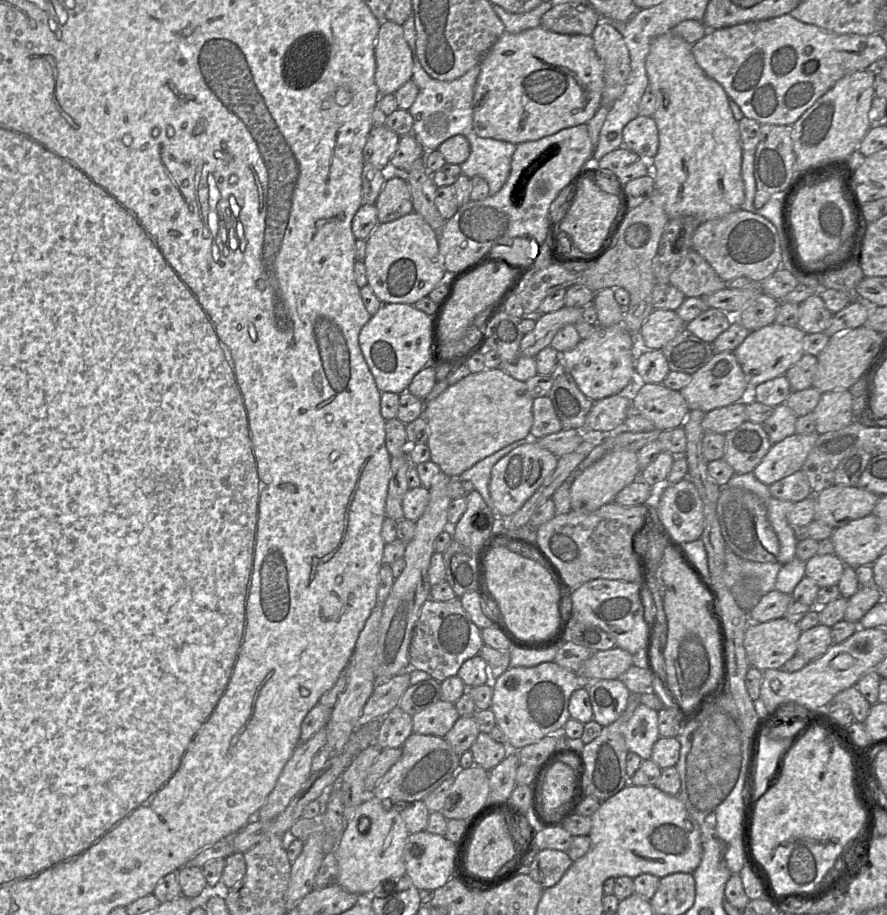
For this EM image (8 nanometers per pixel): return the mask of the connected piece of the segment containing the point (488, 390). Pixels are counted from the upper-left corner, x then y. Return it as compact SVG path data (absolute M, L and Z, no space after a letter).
M500 368L470 373L448 386L436 399L425 403L422 416L429 426L427 444L430 449L430 460L446 475L458 477L480 460L529 435L533 424L533 401L526 382L514 379Z

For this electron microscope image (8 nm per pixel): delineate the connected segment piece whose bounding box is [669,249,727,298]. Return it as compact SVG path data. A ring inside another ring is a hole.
M690 249L678 267L671 273L669 284L680 290L686 298L705 297L727 287L710 264Z

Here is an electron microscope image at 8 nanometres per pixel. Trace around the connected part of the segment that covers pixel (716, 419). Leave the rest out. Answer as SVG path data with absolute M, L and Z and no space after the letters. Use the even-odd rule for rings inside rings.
M743 400L705 413L702 428L705 433L726 434L745 421L746 404Z

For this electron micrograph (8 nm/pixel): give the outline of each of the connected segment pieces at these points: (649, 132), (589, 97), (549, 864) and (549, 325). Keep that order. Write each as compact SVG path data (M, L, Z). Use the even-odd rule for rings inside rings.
M638 115L622 130L623 146L642 158L653 158L657 153L658 129L652 116Z
M541 26L517 34L505 31L483 56L479 66L472 109L473 130L482 138L515 145L539 140L562 129L587 124L601 105L604 68L591 36L562 35Z
M552 849L538 850L527 873L543 889L556 885L573 861L566 852Z
M562 307L558 311L542 314L534 329L525 334L520 342L521 353L535 357L542 349L550 346L556 333L568 324L583 321L582 307Z

